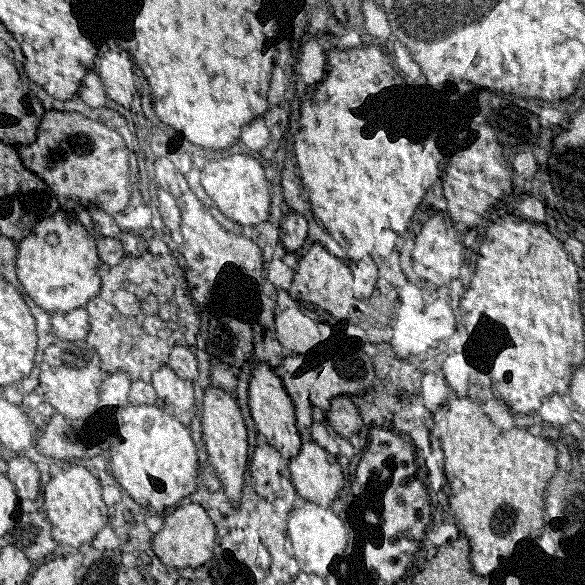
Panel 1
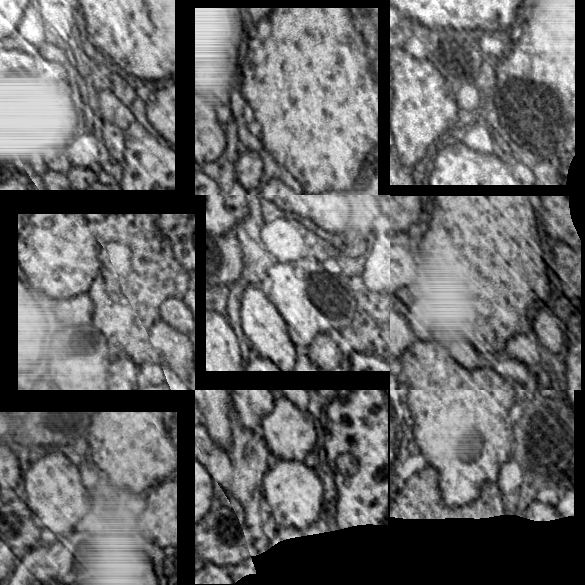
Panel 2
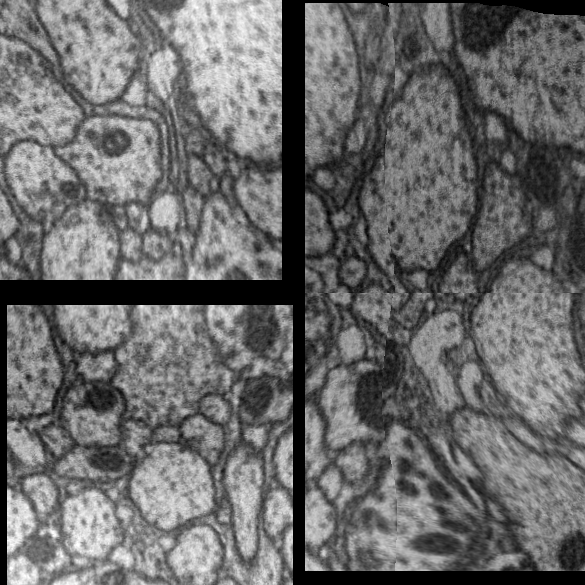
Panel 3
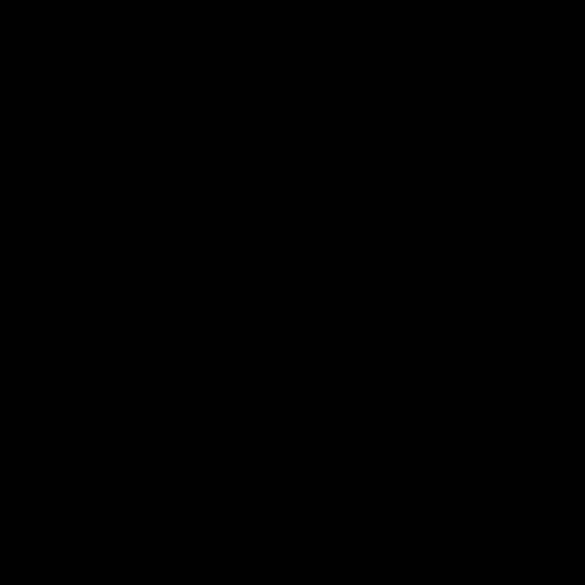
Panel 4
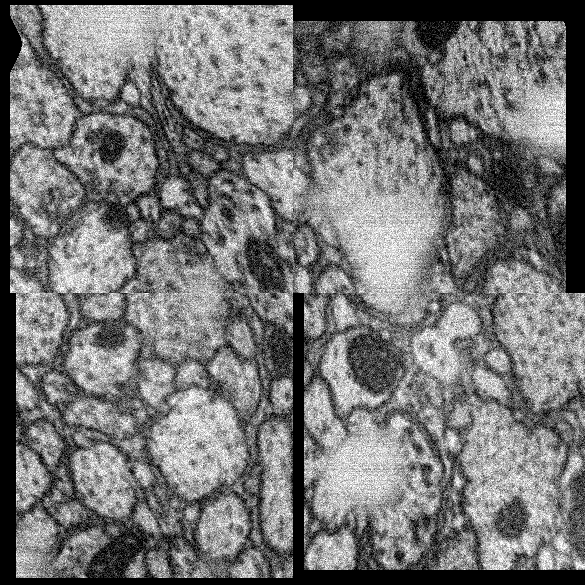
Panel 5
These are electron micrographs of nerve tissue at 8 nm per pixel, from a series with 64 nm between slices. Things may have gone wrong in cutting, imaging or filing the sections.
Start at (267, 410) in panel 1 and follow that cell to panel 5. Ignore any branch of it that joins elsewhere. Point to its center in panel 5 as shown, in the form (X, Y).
(317, 412)

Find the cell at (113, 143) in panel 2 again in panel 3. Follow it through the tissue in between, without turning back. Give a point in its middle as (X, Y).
(193, 202)

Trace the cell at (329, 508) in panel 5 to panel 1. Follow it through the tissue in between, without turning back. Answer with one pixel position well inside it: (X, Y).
(316, 476)

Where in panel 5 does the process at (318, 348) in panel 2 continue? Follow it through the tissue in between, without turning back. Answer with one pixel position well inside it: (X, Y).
(360, 423)

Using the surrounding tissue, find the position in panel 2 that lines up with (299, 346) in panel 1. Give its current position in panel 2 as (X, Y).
(284, 252)

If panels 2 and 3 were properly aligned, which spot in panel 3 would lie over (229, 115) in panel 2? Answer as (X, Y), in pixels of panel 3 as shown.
(342, 217)

